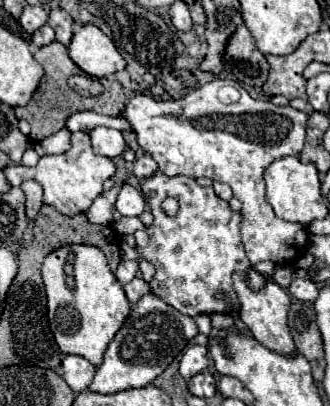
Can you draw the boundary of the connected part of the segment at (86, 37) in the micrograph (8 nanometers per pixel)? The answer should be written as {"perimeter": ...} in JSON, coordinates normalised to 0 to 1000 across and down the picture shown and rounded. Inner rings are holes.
{"perimeter":[[[261,59],[224,79],[206,133],[236,167],[285,192],[339,192],[382,163],[345,103],[279,59]]]}

